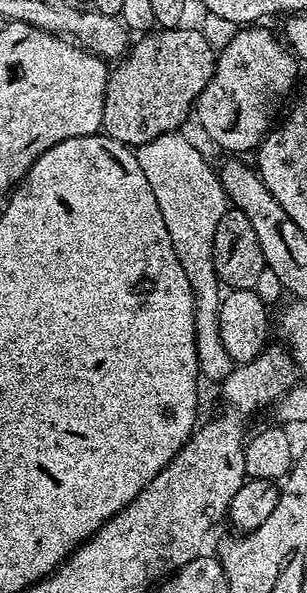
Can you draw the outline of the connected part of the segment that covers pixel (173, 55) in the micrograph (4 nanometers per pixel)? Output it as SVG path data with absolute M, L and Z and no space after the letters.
M189 25L154 29L143 34L142 39L129 48L128 54L117 60L118 67L106 76L106 92L104 93L104 117L102 131L111 139L125 143L131 149L143 147L148 141L166 135L169 131L178 131L185 121L186 114L198 102L198 95L214 76L216 47L213 47L198 31Z

